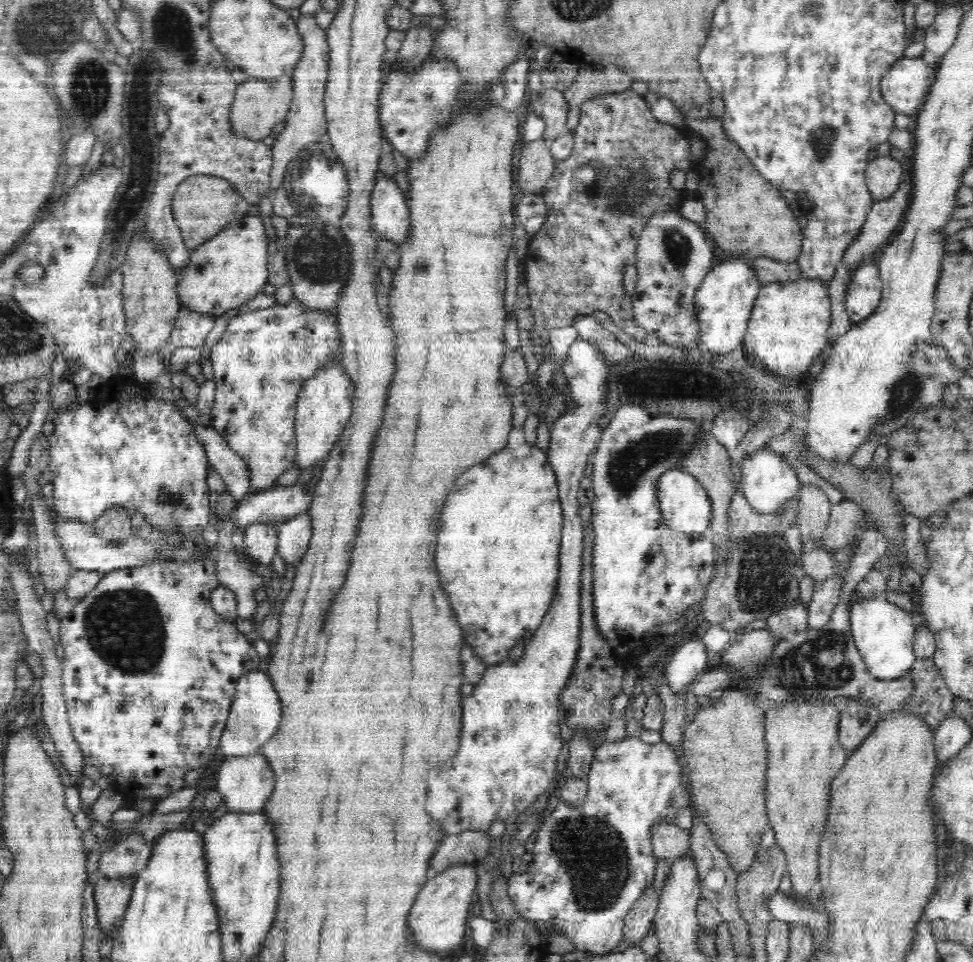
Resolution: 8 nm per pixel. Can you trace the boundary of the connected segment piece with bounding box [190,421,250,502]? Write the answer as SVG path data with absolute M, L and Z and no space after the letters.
M194 421L190 423L195 426L196 437L204 447L208 462L224 480L227 492L236 502L240 502L249 493L250 469L246 461L228 446L216 430Z

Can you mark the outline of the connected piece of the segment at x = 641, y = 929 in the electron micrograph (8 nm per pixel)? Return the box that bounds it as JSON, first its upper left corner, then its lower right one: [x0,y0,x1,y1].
[622,884,659,944]

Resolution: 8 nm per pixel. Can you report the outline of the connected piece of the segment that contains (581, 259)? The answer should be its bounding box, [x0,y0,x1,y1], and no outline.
[522,89,692,344]

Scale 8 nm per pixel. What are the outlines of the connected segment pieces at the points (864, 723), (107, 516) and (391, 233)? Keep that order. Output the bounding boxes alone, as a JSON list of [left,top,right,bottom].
[[839,700,880,754],[94,506,133,542],[370,179,411,247]]

